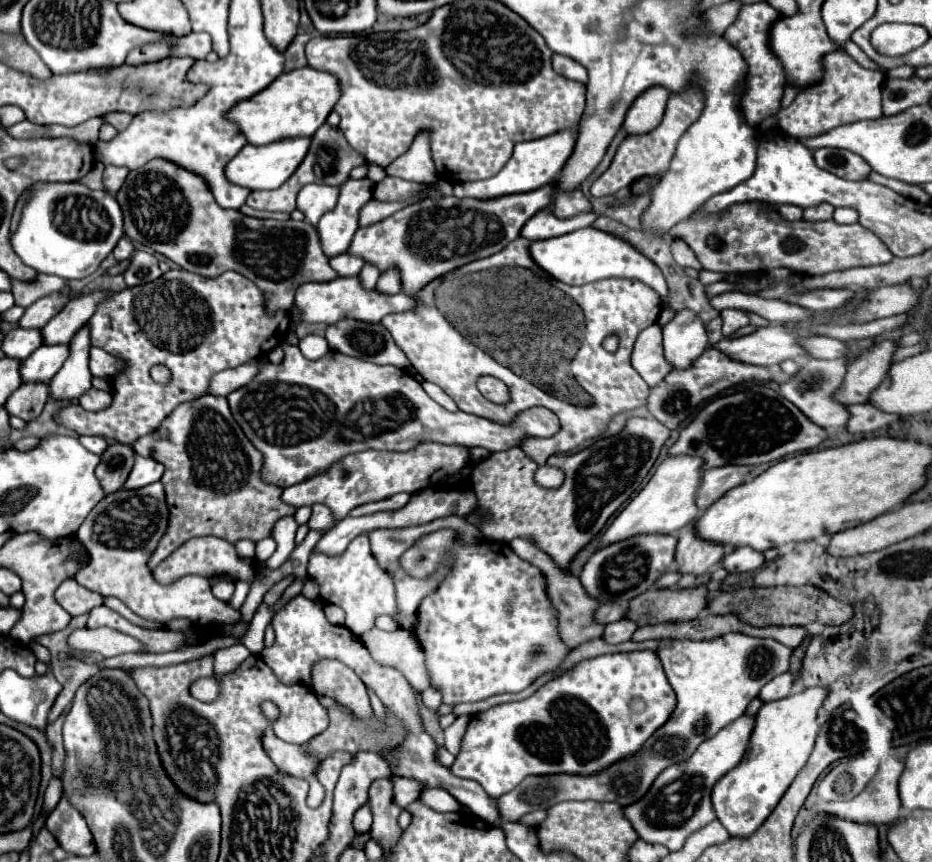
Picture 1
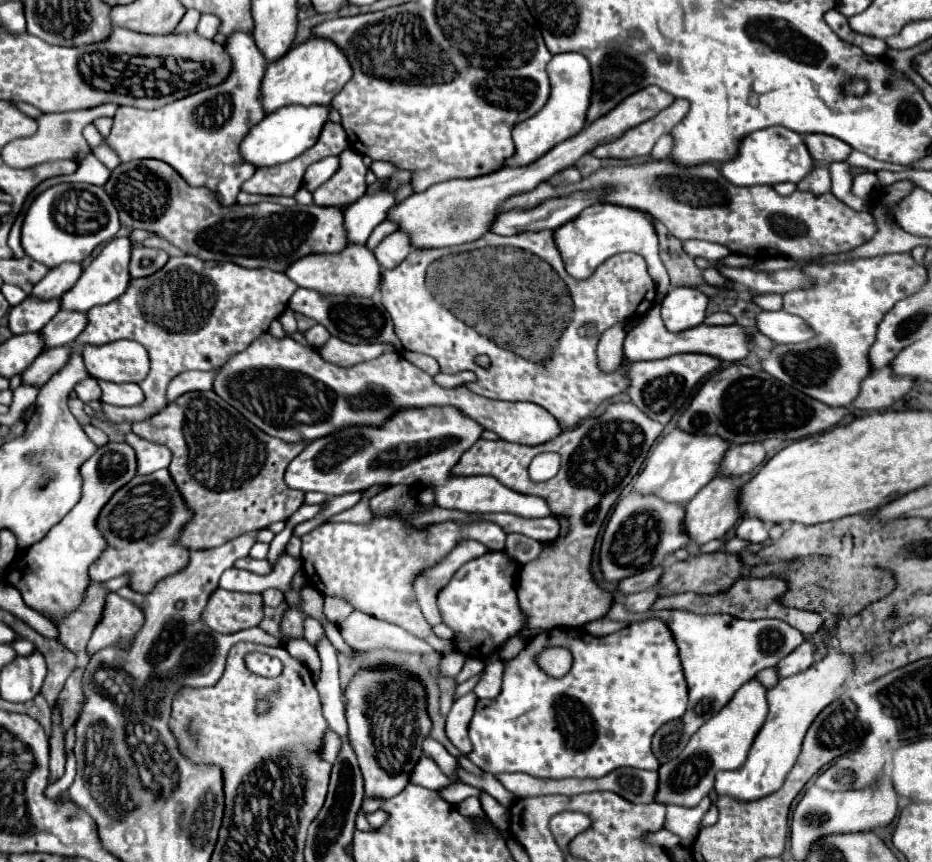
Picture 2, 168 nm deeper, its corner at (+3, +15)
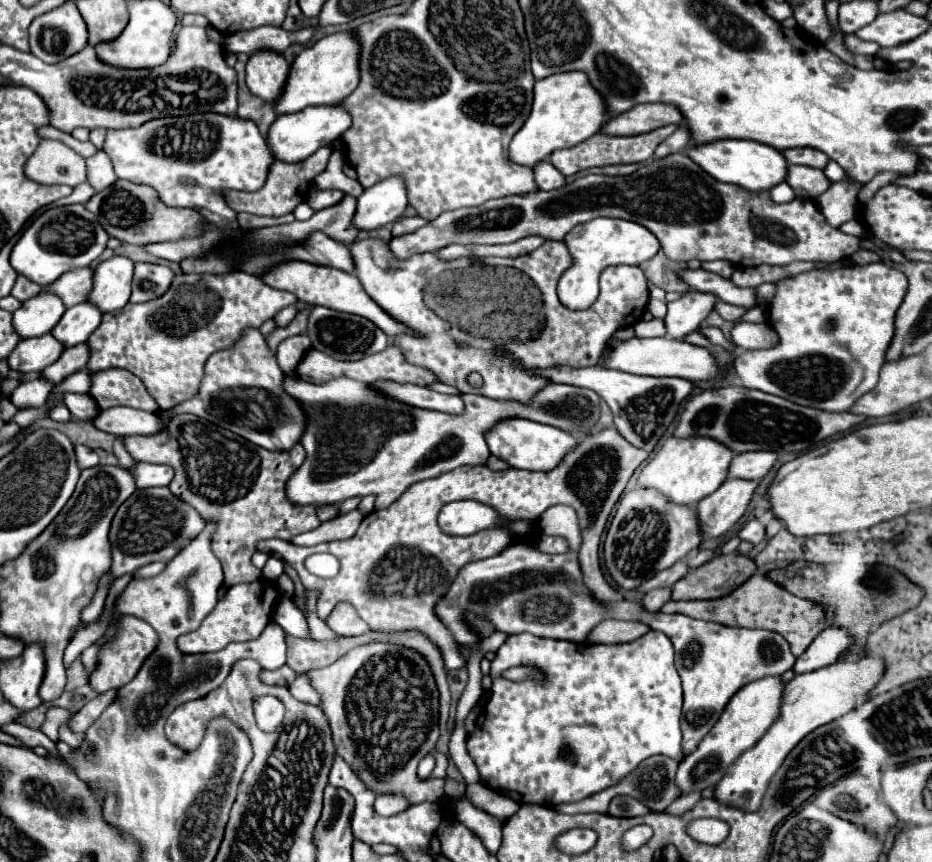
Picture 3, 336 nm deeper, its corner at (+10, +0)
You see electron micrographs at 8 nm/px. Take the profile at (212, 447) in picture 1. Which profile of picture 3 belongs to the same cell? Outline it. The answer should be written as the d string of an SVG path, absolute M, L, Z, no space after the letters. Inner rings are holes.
M175 415L157 435L125 437L125 447L135 461L163 463L173 467L175 477L169 483L173 495L189 503L207 525L215 525L211 549L227 573L227 587L251 583L259 579L251 555L255 545L265 539L291 539L297 533L311 531L321 525L315 507L299 507L285 497L289 475L299 469L305 459L301 445L291 451L267 451L225 431L197 415Z

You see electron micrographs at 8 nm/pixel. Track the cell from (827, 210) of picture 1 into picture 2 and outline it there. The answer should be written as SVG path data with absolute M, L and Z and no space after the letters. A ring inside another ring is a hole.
M814 164L812 172L808 172L798 182L798 190L808 190L808 192L816 192L816 194L830 192L830 170L826 166Z

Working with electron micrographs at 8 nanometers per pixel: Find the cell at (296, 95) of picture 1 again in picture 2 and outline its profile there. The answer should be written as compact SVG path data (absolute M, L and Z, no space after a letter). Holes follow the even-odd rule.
M312 36L304 44L290 48L288 54L282 56L278 62L266 66L266 74L262 80L262 104L266 112L274 112L276 108L290 104L328 106L350 78L352 78L352 66L346 54L332 40Z

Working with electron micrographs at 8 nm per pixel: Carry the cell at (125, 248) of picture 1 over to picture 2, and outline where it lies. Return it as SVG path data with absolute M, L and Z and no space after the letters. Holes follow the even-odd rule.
M128 238L110 240L104 246L104 250L98 254L98 258L94 258L92 264L82 272L82 276L74 284L74 288L62 296L62 308L76 310L76 312L88 312L90 308L94 308L98 304L108 304L108 302L116 300L116 296L122 296L130 282L130 272L128 272L130 250L132 250L132 244Z

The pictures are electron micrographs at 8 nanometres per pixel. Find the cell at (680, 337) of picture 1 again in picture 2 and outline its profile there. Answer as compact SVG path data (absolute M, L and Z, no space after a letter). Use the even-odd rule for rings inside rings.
M672 288L662 302L662 320L668 330L682 332L704 322L708 296L696 288Z

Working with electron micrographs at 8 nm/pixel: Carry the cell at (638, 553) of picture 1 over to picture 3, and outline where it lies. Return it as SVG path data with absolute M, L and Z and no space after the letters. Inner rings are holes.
M635 489L619 501L617 513L609 525L603 559L609 575L621 589L635 589L659 571L687 557L701 543L695 509L667 501L659 491Z

